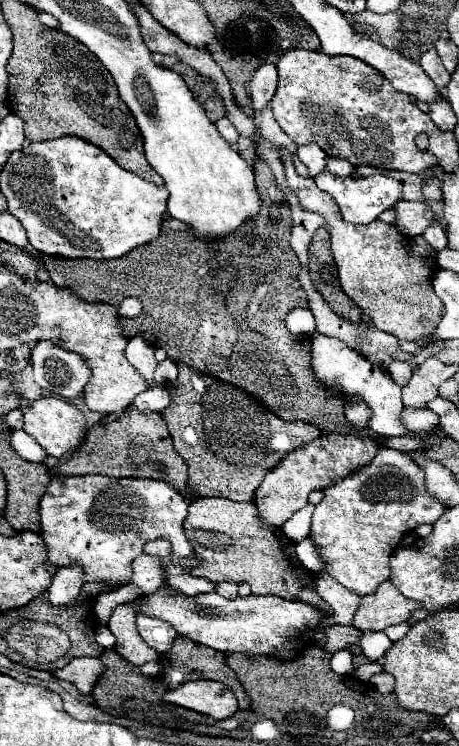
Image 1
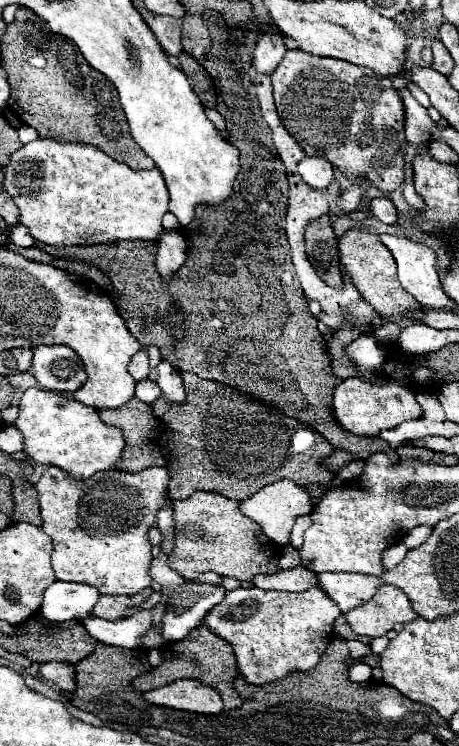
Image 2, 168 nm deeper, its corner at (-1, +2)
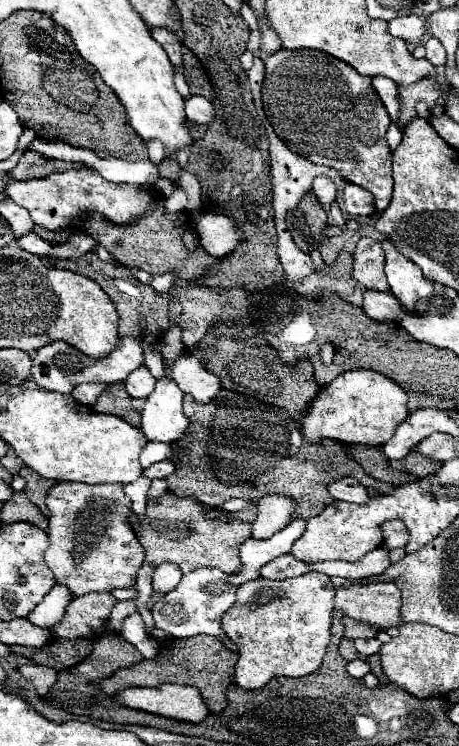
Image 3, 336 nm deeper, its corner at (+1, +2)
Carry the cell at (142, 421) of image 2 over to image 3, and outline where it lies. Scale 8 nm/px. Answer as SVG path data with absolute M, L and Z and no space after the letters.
M116 382L116 384L108 386L106 392L102 392L98 402L94 404L94 410L104 412L104 414L122 416L128 424L134 424L136 428L140 428L140 414L134 410L132 398L126 392L122 382Z

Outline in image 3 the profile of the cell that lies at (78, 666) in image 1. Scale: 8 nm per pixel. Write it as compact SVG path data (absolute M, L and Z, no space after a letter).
M26 664L26 666L20 666L18 668L20 676L30 680L32 686L36 688L38 696L46 696L50 684L54 684L58 672L54 668L48 668L48 666L38 666L38 664Z

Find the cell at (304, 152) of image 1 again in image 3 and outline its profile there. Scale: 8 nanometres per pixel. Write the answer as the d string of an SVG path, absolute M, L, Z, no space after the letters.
M318 176L318 178L314 178L314 182L312 182L312 192L316 194L318 202L320 202L322 206L326 206L326 208L336 200L336 186L334 186L334 182L332 182L328 176Z

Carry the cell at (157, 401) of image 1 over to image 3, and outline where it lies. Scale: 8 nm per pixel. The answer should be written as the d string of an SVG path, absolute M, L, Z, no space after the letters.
M142 364L138 366L136 370L130 372L130 376L124 380L124 386L126 386L126 392L132 396L132 398L146 398L152 390L154 390L154 376L150 374L150 370Z

